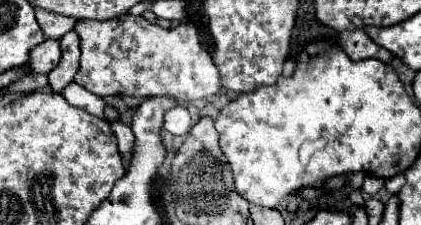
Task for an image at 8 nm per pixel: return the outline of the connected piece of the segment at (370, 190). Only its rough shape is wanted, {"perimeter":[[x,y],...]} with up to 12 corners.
{"perimeter":[[366,175],[362,189],[376,195],[384,179]]}

